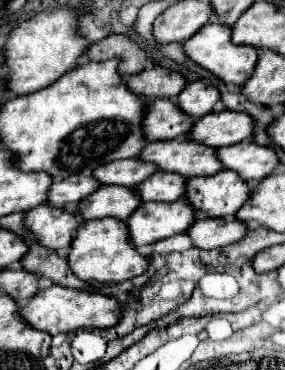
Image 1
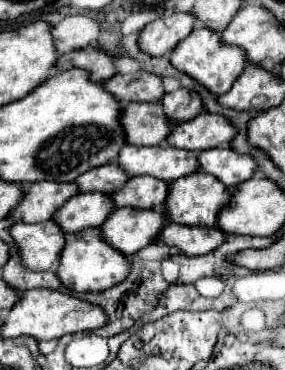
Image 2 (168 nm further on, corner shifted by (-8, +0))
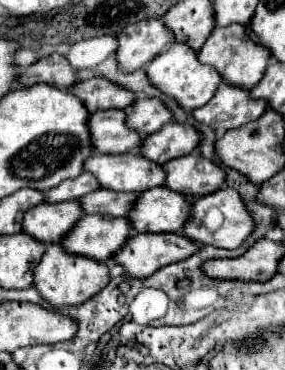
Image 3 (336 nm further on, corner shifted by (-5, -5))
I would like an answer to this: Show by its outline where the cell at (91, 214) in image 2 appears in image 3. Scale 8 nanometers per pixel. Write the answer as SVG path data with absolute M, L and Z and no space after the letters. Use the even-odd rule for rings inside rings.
M79 201L41 203L33 207L33 211L27 211L25 233L41 239L43 243L57 243L79 223L83 215Z

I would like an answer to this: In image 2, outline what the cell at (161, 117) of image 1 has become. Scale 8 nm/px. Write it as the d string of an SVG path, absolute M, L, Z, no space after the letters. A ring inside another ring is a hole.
M130 102L122 108L120 120L124 126L126 144L134 146L158 146L174 128L174 124L162 114L160 102Z

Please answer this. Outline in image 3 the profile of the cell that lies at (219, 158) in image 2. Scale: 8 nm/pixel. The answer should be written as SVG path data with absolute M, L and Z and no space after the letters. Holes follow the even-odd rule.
M201 153L173 159L163 167L167 171L165 187L185 193L189 197L209 195L221 189L221 185L225 183L225 171Z

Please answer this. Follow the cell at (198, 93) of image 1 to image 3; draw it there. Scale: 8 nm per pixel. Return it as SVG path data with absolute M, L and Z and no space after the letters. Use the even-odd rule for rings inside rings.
M139 97L127 109L127 123L143 137L159 131L163 125L173 121L173 113L157 97Z

